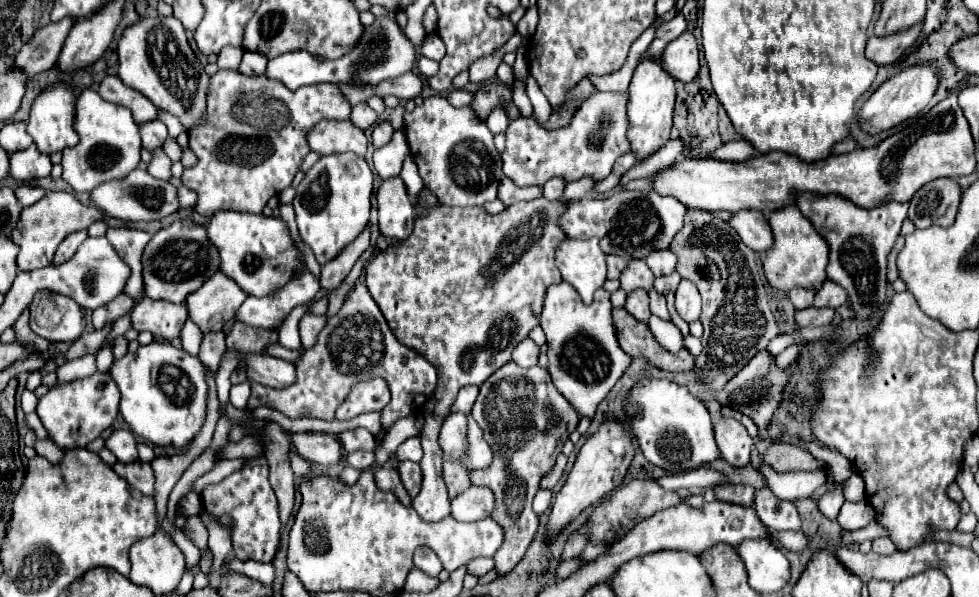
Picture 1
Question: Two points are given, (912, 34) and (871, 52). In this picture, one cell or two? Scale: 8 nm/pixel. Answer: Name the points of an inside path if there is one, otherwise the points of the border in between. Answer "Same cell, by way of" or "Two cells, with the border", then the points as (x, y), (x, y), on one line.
Same cell, by way of (890, 43)

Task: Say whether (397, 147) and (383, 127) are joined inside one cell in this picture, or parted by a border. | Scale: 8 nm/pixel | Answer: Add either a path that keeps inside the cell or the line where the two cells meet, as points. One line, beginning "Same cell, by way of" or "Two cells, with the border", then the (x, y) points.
Two cells, with the border (375, 150), (383, 148), (388, 144), (395, 131)

